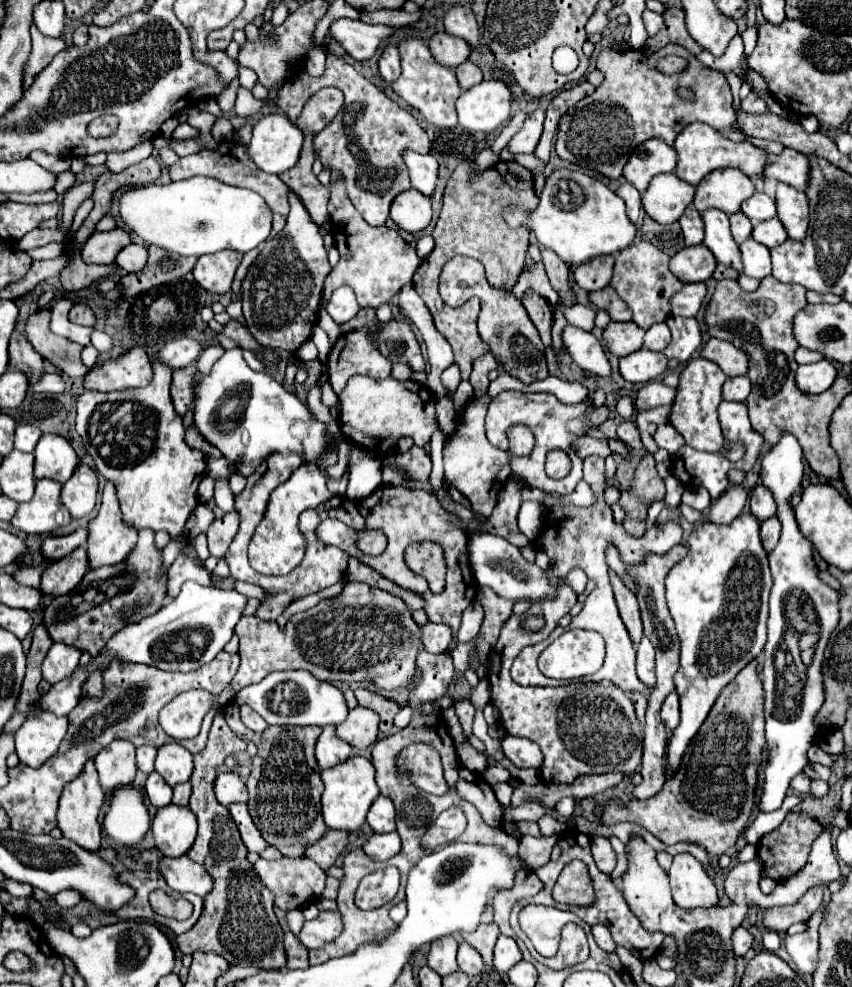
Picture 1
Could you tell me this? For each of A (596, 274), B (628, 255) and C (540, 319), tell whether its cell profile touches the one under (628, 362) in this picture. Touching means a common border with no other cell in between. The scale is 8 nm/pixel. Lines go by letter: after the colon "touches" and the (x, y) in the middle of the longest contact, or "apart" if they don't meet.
A: apart
B: apart
C: apart

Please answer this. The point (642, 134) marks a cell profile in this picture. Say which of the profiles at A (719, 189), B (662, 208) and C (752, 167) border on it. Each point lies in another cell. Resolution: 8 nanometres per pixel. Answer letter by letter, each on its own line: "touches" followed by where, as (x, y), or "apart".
A: apart
B: apart
C: touches (694, 122)

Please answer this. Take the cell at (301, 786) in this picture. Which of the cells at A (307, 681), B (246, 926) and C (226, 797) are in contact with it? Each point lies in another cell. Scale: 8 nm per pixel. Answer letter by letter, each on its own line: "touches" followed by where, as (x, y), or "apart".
A: touches (296, 725)
B: touches (230, 727)
C: touches (246, 789)

